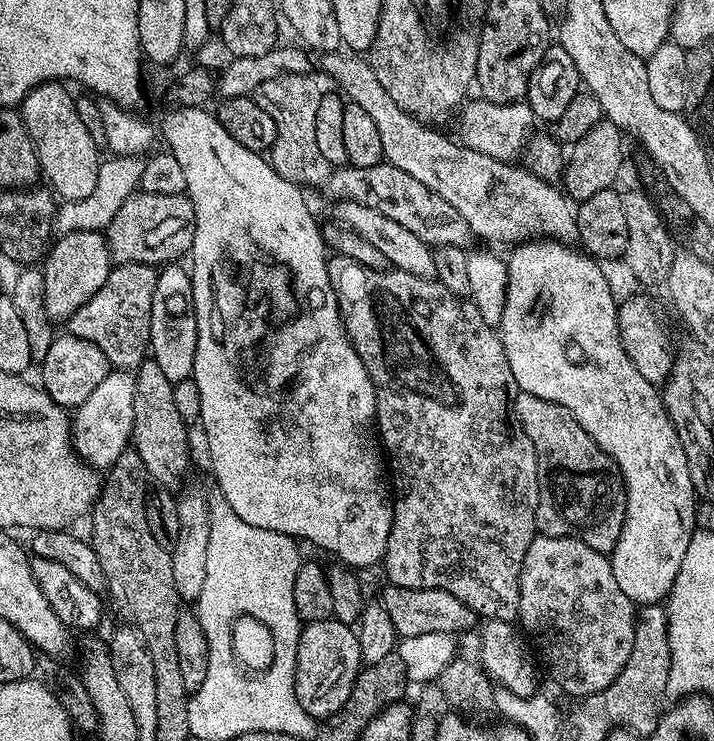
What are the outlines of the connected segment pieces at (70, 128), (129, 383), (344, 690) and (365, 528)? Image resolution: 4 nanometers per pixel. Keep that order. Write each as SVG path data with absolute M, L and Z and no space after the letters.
M45 81L24 96L20 103L20 113L27 134L35 146L36 157L39 158L40 169L49 187L63 200L77 201L86 198L97 186L100 169L100 149L92 141L90 133L83 125L76 111L73 93L69 93L59 81Z
M112 370L102 383L94 389L94 394L86 398L74 412L72 426L72 442L77 457L82 458L83 463L97 469L107 470L124 451L129 447L132 439L132 427L134 426L134 388L136 386L135 375L128 370Z
M335 618L310 620L303 627L294 644L292 691L299 711L323 722L346 706L356 677L362 671L358 632L353 625Z
M176 106L171 110L173 112L166 113L164 121L160 124L160 132L169 144L165 145L172 156L178 158L178 166L182 166L182 175L186 178L188 187L186 195L194 206L196 229L190 253L190 275L198 342L191 379L196 381L198 394L202 397L198 424L199 427L204 427L204 436L208 439L208 456L212 459L212 472L216 475L217 486L220 487L217 488L219 495L224 496L226 502L230 502L230 510L234 510L234 514L238 514L242 522L250 522L250 526L281 532L301 541L309 540L310 543L317 544L322 551L333 552L339 563L353 570L368 568L371 564L379 565L383 561L392 529L392 500L390 484L386 479L386 464L382 459L382 448L374 435L376 391L370 382L370 374L366 374L366 366L362 366L362 358L358 358L350 342L348 331L344 328L344 320L340 316L336 291L328 273L329 257L324 256L326 245L321 225L316 225L316 220L300 193L303 191L286 178L282 178L282 174L275 172L271 163L261 153L234 142L234 138L226 134L220 121L207 107Z

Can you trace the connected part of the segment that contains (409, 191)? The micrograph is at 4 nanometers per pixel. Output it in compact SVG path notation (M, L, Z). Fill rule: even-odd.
M381 162L368 169L353 168L351 166L337 167L330 174L326 191L333 196L333 201L353 200L377 208L386 218L394 218L401 226L406 226L422 242L429 246L464 246L470 240L468 223L446 198L438 198L434 190L422 186L418 178L410 178L398 166Z

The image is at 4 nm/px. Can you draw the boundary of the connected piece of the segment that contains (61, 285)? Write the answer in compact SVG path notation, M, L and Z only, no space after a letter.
M71 232L47 249L42 260L45 278L45 314L49 321L64 322L77 312L82 305L90 302L106 282L112 271L112 255L108 252L108 241L104 232Z

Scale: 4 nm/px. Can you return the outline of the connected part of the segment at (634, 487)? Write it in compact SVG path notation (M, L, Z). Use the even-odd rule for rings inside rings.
M537 238L527 242L521 242L511 249L512 257L507 257L508 266L508 294L506 296L506 306L498 325L500 340L506 350L506 362L510 362L510 374L514 374L514 382L519 391L526 394L534 394L538 398L546 398L546 402L554 402L562 406L580 423L582 430L598 442L598 446L612 457L616 464L616 469L620 471L620 476L624 480L626 490L626 518L622 526L622 534L618 534L618 542L612 548L610 559L614 578L618 581L622 594L630 598L637 606L645 604L660 604L672 590L674 578L678 578L678 566L682 566L682 558L686 555L686 546L690 546L690 538L693 532L697 531L695 522L695 508L698 503L696 487L690 482L690 466L686 462L686 450L682 450L682 442L672 425L672 419L664 408L664 402L657 385L650 383L634 367L634 362L622 350L622 338L618 334L618 318L616 309L618 307L618 296L612 293L612 288L608 285L608 280L604 277L604 272L597 261L589 258L583 251L567 244L561 244L559 240L549 240L547 238Z

